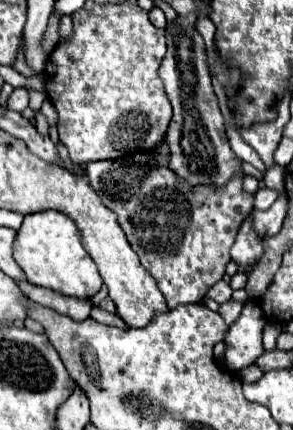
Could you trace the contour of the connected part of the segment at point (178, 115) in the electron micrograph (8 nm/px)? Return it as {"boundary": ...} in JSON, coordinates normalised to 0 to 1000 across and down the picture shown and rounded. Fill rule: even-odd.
{"boundary":[[[604,37],[590,56],[570,56],[570,126],[543,158],[543,177],[590,247],[590,274],[570,302],[570,330],[584,344],[577,386],[590,386],[590,395],[604,395],[604,405],[618,405],[618,414],[638,414],[659,433],[761,433],[788,409],[823,400],[823,372],[782,344],[775,312],[761,298],[761,265],[747,256],[741,223],[720,195],[720,172],[706,158],[700,98],[659,60],[659,37]]]}

